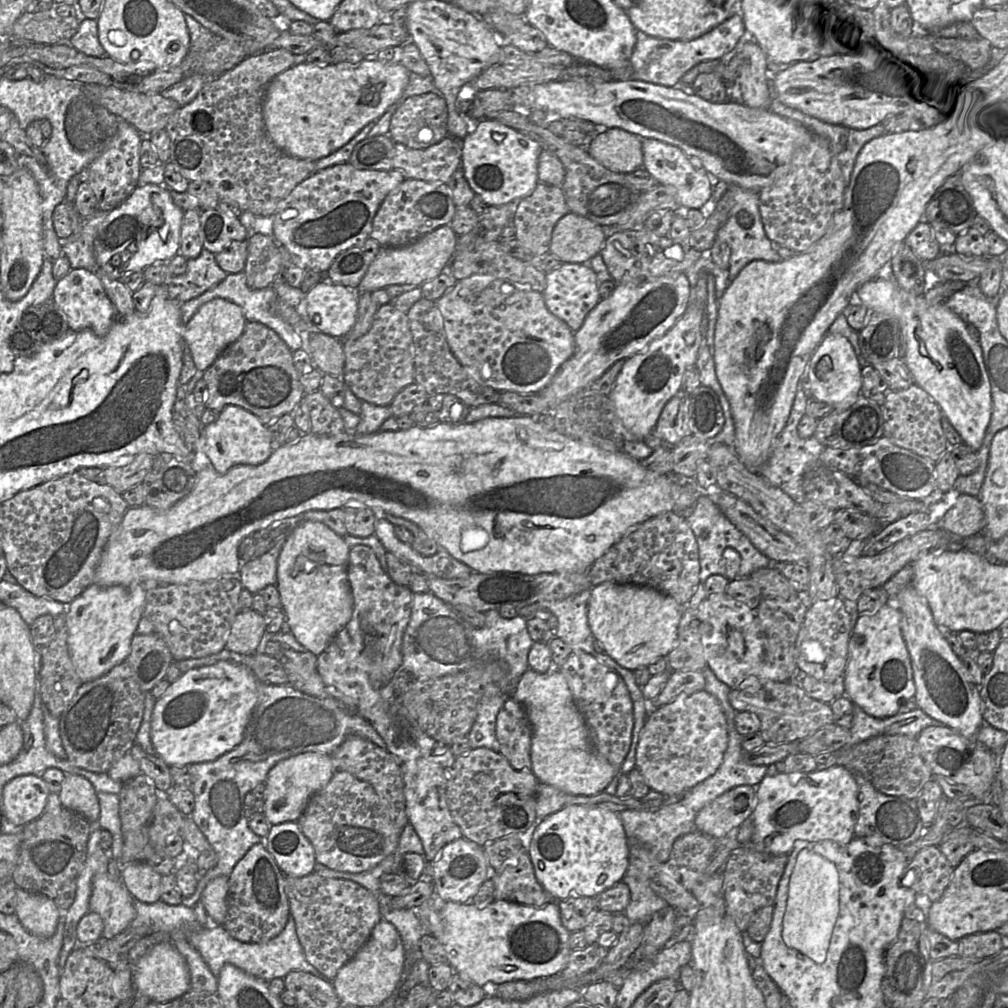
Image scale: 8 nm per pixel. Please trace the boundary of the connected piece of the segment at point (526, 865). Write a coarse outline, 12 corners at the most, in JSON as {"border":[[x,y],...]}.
{"border":[[528,851],[492,871],[495,900],[544,906]]}

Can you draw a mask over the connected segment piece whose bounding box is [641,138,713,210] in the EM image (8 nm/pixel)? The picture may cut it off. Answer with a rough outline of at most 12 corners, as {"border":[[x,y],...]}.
{"border":[[642,138],[643,167],[681,210],[707,209],[709,175],[677,146]]}

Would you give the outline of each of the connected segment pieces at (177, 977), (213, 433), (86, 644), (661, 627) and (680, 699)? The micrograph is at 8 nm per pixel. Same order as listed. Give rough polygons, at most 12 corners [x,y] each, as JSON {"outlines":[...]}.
{"outlines":[[[171,941],[152,946],[133,969],[134,991],[168,1002],[191,989]],[[225,406],[196,454],[220,474],[271,455],[268,426]],[[92,583],[64,613],[82,683],[127,659],[138,583]],[[603,582],[587,618],[629,670],[676,646],[683,608],[649,586]],[[705,690],[648,717],[636,768],[679,794],[717,771],[727,721]]]}

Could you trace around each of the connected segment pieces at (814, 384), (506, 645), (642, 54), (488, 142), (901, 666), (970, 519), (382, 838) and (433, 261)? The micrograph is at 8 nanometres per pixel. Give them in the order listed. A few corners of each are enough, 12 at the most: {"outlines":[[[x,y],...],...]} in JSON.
{"outlines":[[[827,333],[807,368],[810,397],[833,410],[861,395],[849,340]],[[413,593],[402,667],[416,680],[494,659],[519,681],[527,619],[483,613],[475,628],[432,593]],[[736,11],[689,40],[637,31],[632,79],[680,87],[701,61],[730,53],[745,31]],[[480,120],[461,166],[490,206],[530,195],[539,142]],[[888,604],[860,615],[845,694],[868,715],[900,713],[916,687]],[[960,494],[927,530],[965,539],[983,533],[979,497]],[[336,771],[298,825],[316,862],[368,871],[401,833],[373,786]],[[442,225],[381,246],[355,291],[421,286],[448,271],[457,237]]]}

